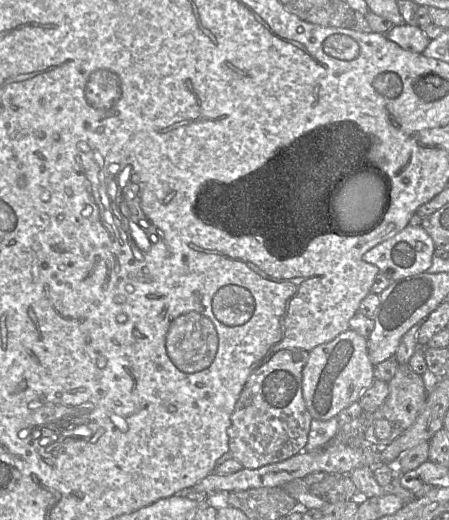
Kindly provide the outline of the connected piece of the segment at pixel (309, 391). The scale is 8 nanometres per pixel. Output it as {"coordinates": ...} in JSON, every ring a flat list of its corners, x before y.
{"coordinates":[[348,329,333,340,318,345,309,351,309,358,302,371,302,393,307,410,316,420,325,421,336,417,343,409,358,401,362,392,374,380,374,365,368,355,368,339,356,331]]}

